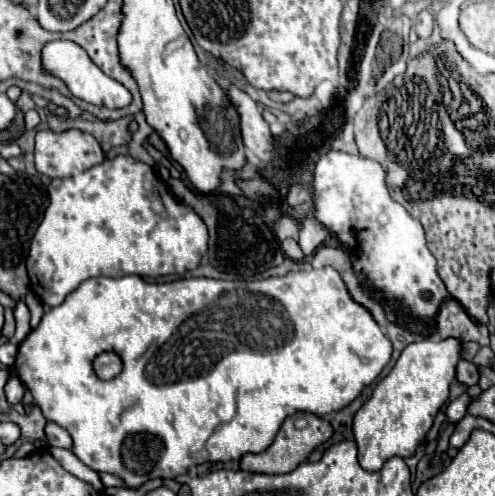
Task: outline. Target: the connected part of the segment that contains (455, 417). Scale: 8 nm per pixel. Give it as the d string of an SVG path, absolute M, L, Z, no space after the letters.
M462 395L462 397L458 397L456 401L452 401L452 403L448 405L446 417L448 417L448 421L450 421L452 425L456 425L456 423L466 415L468 403L470 403L470 397L468 397L468 395Z

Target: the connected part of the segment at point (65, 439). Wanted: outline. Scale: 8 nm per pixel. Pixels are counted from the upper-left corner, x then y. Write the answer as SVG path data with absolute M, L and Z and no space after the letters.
M56 423L46 425L46 437L48 437L48 445L56 445L56 447L64 447L64 445L72 443L72 437L68 435L68 431L64 431Z

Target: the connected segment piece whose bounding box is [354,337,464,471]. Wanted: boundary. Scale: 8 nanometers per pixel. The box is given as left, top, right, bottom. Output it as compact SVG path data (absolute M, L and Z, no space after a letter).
M420 339L404 347L392 371L376 385L372 397L354 417L354 439L358 443L358 461L366 471L378 471L394 455L410 457L430 431L436 413L448 401L450 381L456 377L456 365L462 359L464 343L460 339Z

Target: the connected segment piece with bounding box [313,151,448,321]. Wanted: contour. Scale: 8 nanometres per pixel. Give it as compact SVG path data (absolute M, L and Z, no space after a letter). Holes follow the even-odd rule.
M328 151L316 162L313 174L316 191L316 217L326 225L346 247L358 249L358 231L370 229L368 241L362 247L362 259L354 257L354 269L360 279L368 283L378 299L386 301L388 319L394 321L396 305L402 303L412 315L432 319L448 291L436 273L436 261L424 245L422 225L408 215L408 211L390 199L384 171L376 161L354 157L342 151ZM428 291L430 297L422 295Z

